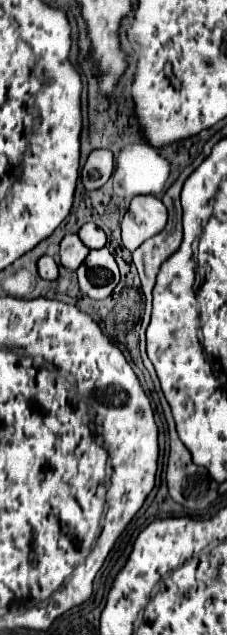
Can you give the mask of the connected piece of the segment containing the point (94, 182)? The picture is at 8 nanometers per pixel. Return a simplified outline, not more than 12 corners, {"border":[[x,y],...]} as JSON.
{"border":[[106,149],[88,155],[80,173],[86,191],[100,189],[112,175]]}

